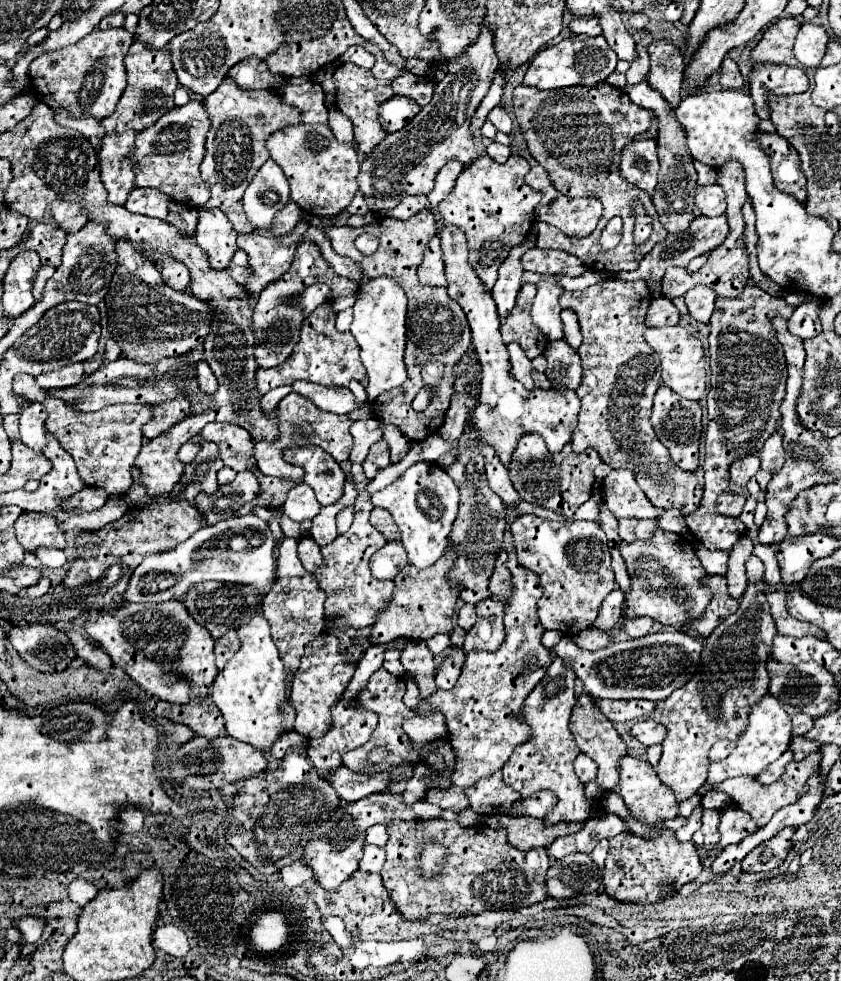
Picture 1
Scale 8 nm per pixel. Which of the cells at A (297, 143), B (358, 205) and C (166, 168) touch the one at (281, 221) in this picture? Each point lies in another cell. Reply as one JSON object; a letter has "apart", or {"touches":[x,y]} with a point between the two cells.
{"A":{"touches":[298,206]},"B":"apart","C":"apart"}

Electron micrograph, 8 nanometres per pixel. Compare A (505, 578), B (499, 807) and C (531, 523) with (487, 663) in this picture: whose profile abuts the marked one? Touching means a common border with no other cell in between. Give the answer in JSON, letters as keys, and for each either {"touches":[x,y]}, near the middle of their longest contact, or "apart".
{"A":{"touches":[512,583]},"B":{"touches":[475,782]},"C":{"touches":[529,571]}}

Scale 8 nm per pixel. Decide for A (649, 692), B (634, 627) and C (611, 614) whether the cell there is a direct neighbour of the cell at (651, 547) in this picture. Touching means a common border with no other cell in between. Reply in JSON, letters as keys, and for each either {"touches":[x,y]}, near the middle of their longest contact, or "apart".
{"A":{"touches":[673,628]},"B":{"touches":[640,617]},"C":{"touches":[620,615]}}

